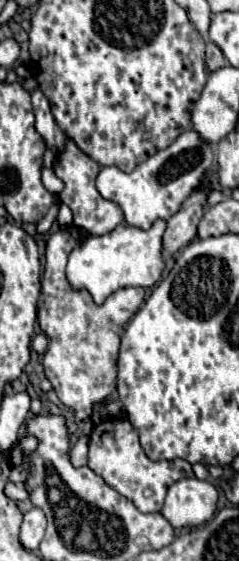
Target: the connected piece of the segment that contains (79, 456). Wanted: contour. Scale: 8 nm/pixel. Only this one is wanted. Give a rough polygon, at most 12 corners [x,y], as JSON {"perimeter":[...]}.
{"perimeter":[[82,435],[70,451],[74,467],[86,465],[88,437]]}

